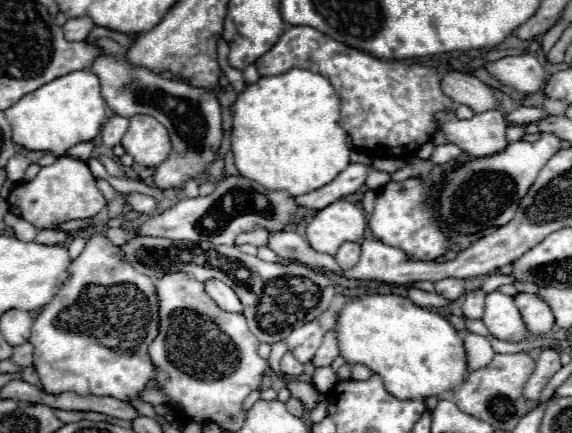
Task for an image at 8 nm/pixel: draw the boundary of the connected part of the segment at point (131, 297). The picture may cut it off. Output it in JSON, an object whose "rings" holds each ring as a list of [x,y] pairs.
{"rings":[[[95,235],[91,237],[91,241],[85,245],[83,253],[69,265],[69,279],[63,281],[59,285],[59,291],[55,293],[55,297],[41,309],[41,313],[37,315],[35,323],[33,323],[33,331],[31,331],[31,339],[29,343],[35,347],[35,353],[33,353],[33,365],[37,369],[37,375],[41,379],[41,385],[43,389],[49,393],[49,395],[59,395],[59,393],[77,393],[81,397],[89,397],[89,395],[97,395],[97,397],[115,397],[115,399],[121,399],[121,401],[135,401],[141,397],[141,393],[145,389],[149,389],[149,383],[155,379],[157,371],[155,371],[155,365],[147,353],[149,345],[155,341],[155,337],[159,335],[159,297],[157,297],[157,289],[155,289],[155,283],[151,277],[135,271],[129,263],[121,261],[119,257],[119,249],[117,245],[113,245],[107,237],[103,235]]]}

